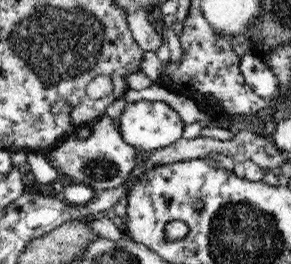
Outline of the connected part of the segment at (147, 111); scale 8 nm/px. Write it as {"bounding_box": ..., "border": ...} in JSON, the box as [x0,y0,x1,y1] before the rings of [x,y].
{"bounding_box":[117,100,185,152],"border":[[[145,100],[127,103],[117,124],[126,142],[143,152],[177,143],[185,128],[179,112],[169,104]]]}

